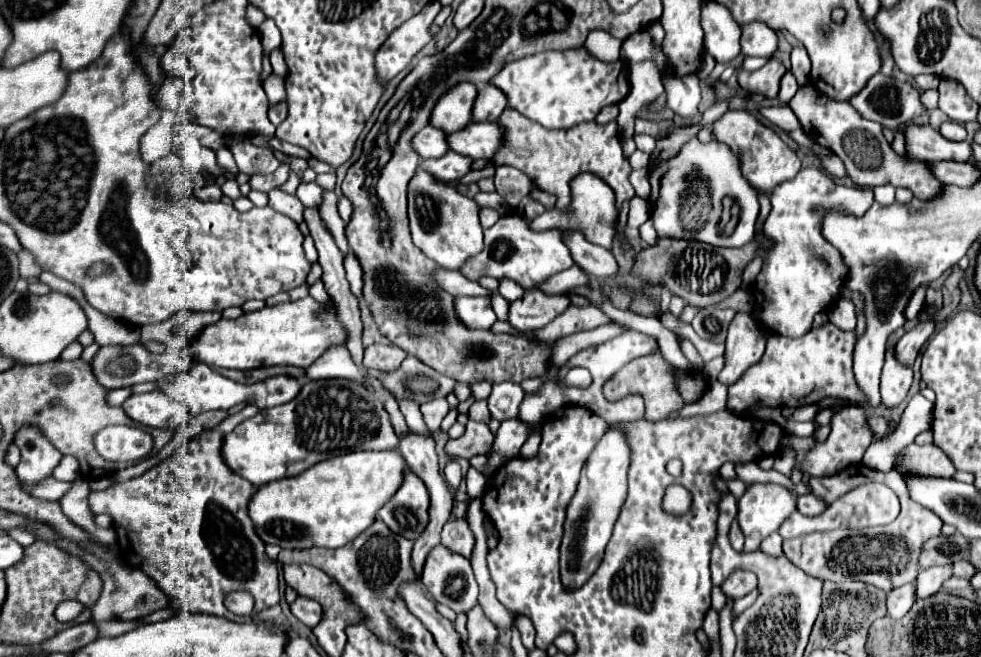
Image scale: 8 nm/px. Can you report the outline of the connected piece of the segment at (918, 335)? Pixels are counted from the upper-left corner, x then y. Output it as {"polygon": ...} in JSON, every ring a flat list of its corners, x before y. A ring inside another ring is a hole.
{"polygon":[[925,320,915,324,909,332,903,334,903,338,897,342,897,358,903,364,913,366,915,356,919,354,921,346,929,340,929,336,935,332,935,322,933,320]]}

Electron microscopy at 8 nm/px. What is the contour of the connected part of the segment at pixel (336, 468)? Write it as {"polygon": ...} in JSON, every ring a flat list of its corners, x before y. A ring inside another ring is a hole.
{"polygon":[[397,448,381,452,351,452,347,456,315,464,315,468,309,468,295,478,265,484,253,494,249,502,249,516,255,522,257,534,265,544,277,544,281,548,341,548,377,520,379,508,387,504,387,500,391,500,391,496,399,490,405,470,407,462]]}

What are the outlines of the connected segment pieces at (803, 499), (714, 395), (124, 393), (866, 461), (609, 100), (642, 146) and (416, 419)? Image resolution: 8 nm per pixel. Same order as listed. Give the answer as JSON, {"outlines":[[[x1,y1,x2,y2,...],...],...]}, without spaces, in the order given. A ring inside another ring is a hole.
{"outlines":[[[805,494,805,496,797,496,797,510,803,516,817,516,827,508,825,502,821,502,819,498,815,498,813,494]],[[713,382,709,392,695,404,687,404,681,410,671,412,667,418,691,418,691,416,705,416,705,414,713,414,719,412,727,406,727,386]],[[121,388,121,390,111,390,111,392,107,392,107,402,111,404,111,406,121,406,123,404,123,400,125,398,129,398,133,392,131,392,131,388]],[[915,394,909,400,899,426,885,438,874,441,866,450,861,464,882,472,891,470,900,451,913,444,917,434,931,428,931,414,933,404,921,394]],[[585,46,565,52,541,52,507,64,491,82,507,92,509,106,539,122,543,128,561,130,591,122,603,106,619,104,629,94,629,68,625,60,601,62]],[[647,134,635,136,635,144,637,144,637,150,647,152,647,154,651,154,655,150,655,140,651,136,647,136]],[[399,400,399,410,403,412,403,416,405,416,405,422,407,422,409,430,429,434,427,426,425,426,425,422,423,422,421,410,419,410,419,402,415,402,415,400]]]}

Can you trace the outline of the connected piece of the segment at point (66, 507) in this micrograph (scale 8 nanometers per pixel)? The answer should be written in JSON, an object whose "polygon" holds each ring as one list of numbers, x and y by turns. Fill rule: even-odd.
{"polygon":[[77,478,73,482,73,488,61,498,61,508,63,514,73,522,79,524,79,528,91,532,91,536,95,536,95,540,103,540,103,544,111,546,115,544,115,532,113,528,99,528,93,520,93,514,87,506,87,494,89,494,89,484,85,478]]}

